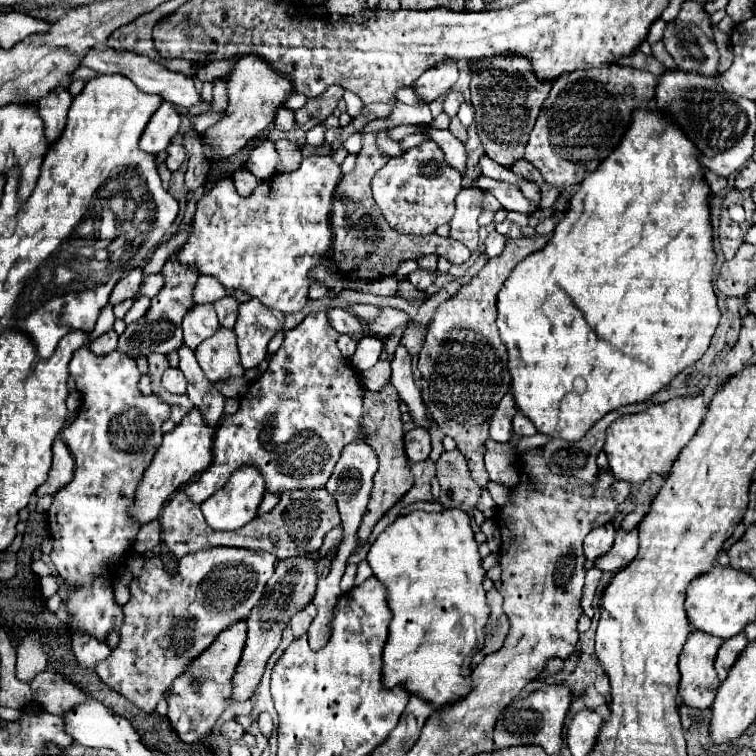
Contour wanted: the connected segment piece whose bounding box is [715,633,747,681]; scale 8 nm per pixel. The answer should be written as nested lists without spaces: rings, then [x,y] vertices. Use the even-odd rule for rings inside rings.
[[[745,633],[741,635],[735,635],[733,639],[725,641],[717,653],[717,659],[715,659],[715,669],[717,669],[717,675],[719,679],[723,681],[729,673],[729,669],[733,667],[733,663],[737,661],[737,657],[743,653],[743,649],[747,647],[747,637]]]

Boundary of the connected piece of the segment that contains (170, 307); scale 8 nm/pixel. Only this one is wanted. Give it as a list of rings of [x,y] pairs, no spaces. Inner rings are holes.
[[[171,255],[163,269],[161,269],[163,277],[165,277],[165,285],[159,291],[159,295],[151,301],[153,307],[149,307],[147,315],[141,317],[139,321],[127,325],[125,333],[119,337],[119,351],[127,353],[129,357],[137,359],[139,355],[149,355],[149,353],[171,353],[177,351],[177,347],[181,347],[181,321],[185,317],[185,313],[189,309],[193,309],[193,289],[197,283],[197,271],[193,271],[193,267],[181,267],[181,263],[177,263],[177,255]]]

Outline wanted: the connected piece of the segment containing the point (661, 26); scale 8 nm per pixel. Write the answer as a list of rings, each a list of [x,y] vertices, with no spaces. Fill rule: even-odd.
[[[657,19],[653,25],[651,25],[651,29],[649,29],[649,35],[647,35],[647,43],[657,43],[657,41],[661,41],[661,37],[663,37],[663,31],[665,31],[665,21],[663,19]]]

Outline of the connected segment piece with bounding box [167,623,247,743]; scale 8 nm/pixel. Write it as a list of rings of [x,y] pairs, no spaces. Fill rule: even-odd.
[[[235,623],[227,627],[225,631],[221,631],[221,635],[217,635],[217,639],[195,661],[191,661],[191,665],[183,673],[183,677],[187,677],[187,685],[179,685],[179,677],[171,685],[169,695],[167,695],[167,705],[169,705],[167,719],[171,723],[171,729],[179,735],[181,741],[193,743],[209,735],[209,731],[213,729],[223,709],[229,705],[231,677],[241,659],[241,651],[243,651],[245,637],[247,637],[245,631],[247,631],[245,623]],[[193,679],[197,679],[199,683],[197,689],[191,683]]]

